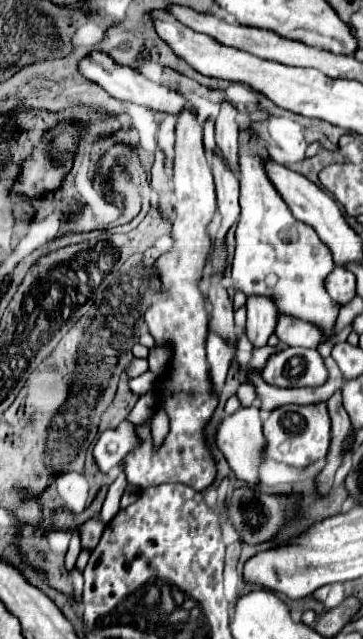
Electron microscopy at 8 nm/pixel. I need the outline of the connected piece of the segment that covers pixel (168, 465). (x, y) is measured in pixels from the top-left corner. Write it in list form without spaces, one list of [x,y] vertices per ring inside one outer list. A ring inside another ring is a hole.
[[[179,112],[177,116],[177,126],[175,126],[175,162],[173,162],[173,182],[175,182],[175,222],[173,222],[173,238],[175,238],[175,246],[171,252],[163,254],[157,260],[159,272],[161,272],[161,280],[163,280],[163,290],[167,292],[167,300],[159,300],[155,302],[147,312],[145,312],[145,322],[149,332],[153,334],[157,344],[167,344],[173,348],[173,360],[171,360],[171,370],[169,370],[169,378],[171,382],[157,382],[155,390],[157,394],[163,398],[167,398],[165,408],[169,414],[169,422],[171,422],[171,430],[163,442],[163,446],[155,452],[153,444],[151,444],[151,434],[149,434],[149,422],[145,422],[139,428],[139,434],[143,436],[143,444],[139,448],[135,448],[123,462],[125,462],[125,474],[129,484],[137,486],[137,488],[151,488],[163,482],[183,482],[195,490],[205,490],[213,480],[215,480],[215,462],[207,450],[205,438],[203,438],[203,426],[205,422],[211,418],[215,406],[217,406],[217,398],[211,394],[211,384],[207,378],[207,358],[205,358],[205,338],[207,338],[207,312],[205,312],[205,298],[197,288],[197,282],[201,280],[203,274],[203,266],[205,266],[205,258],[211,250],[211,240],[207,236],[207,224],[211,222],[213,214],[215,214],[215,184],[213,184],[213,176],[211,176],[211,166],[209,160],[205,156],[205,146],[203,146],[203,126],[199,116],[191,116],[191,112]]]

